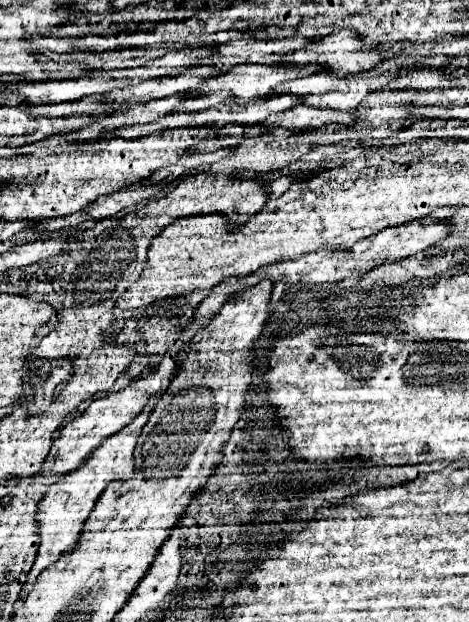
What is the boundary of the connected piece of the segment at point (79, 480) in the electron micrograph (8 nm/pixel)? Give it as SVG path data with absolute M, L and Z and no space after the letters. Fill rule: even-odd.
M150 405L144 409L144 413L140 417L134 419L132 425L128 425L126 429L110 435L94 453L92 457L86 461L86 465L81 466L72 472L61 475L61 479L50 485L50 489L46 491L44 499L38 505L38 513L36 513L36 533L40 537L40 547L36 553L36 561L34 567L30 571L30 577L26 581L26 585L22 587L20 599L26 599L26 593L30 591L30 585L34 585L34 581L38 579L40 571L44 571L46 567L50 567L52 563L56 563L60 559L60 555L64 555L66 551L74 549L82 537L82 529L86 519L90 517L100 493L112 483L112 481L128 481L134 475L134 457L132 451L136 447L136 437L140 435L142 425L146 423L146 417L150 413Z

